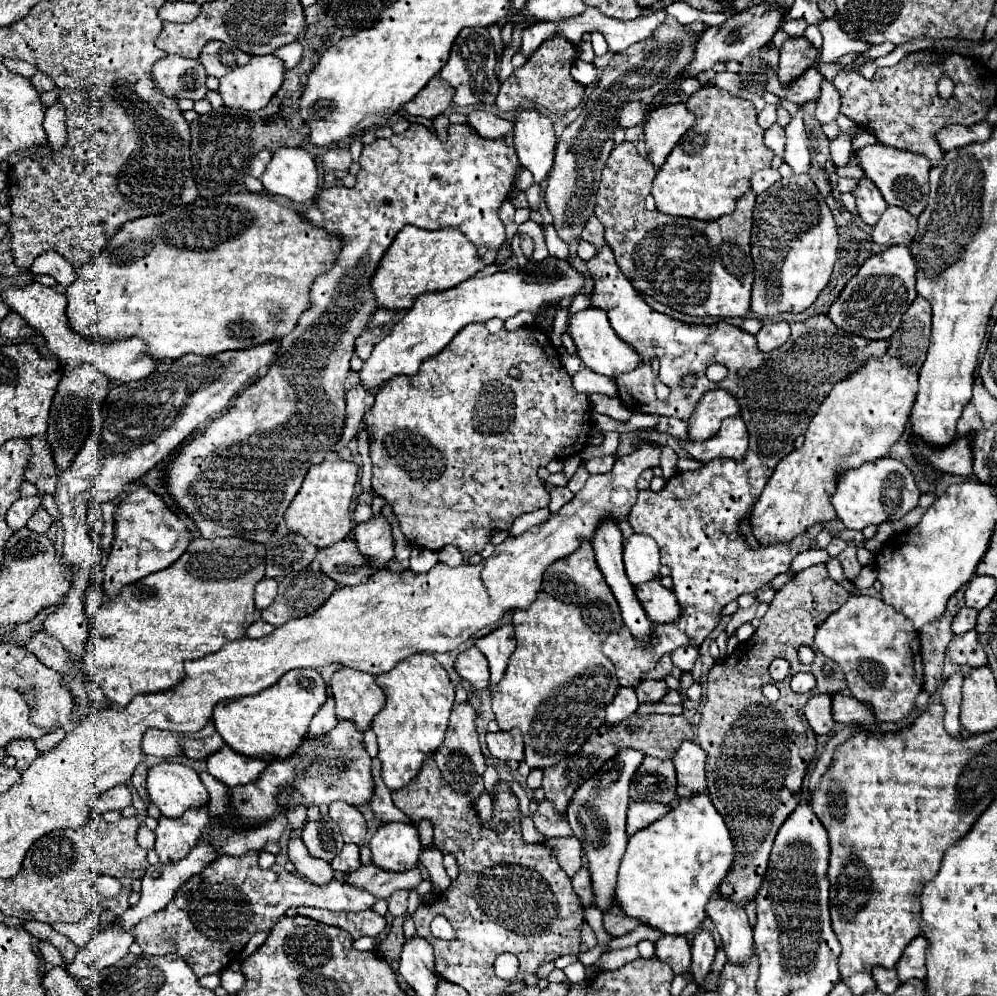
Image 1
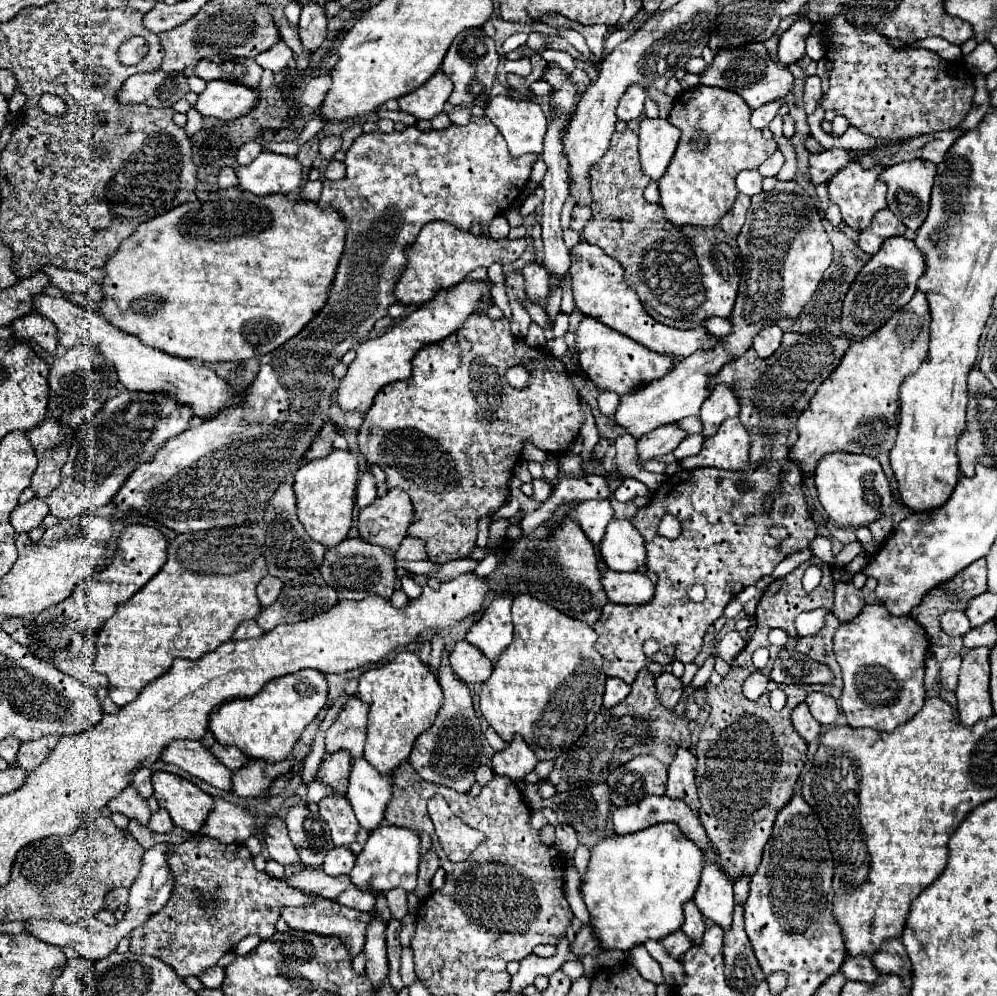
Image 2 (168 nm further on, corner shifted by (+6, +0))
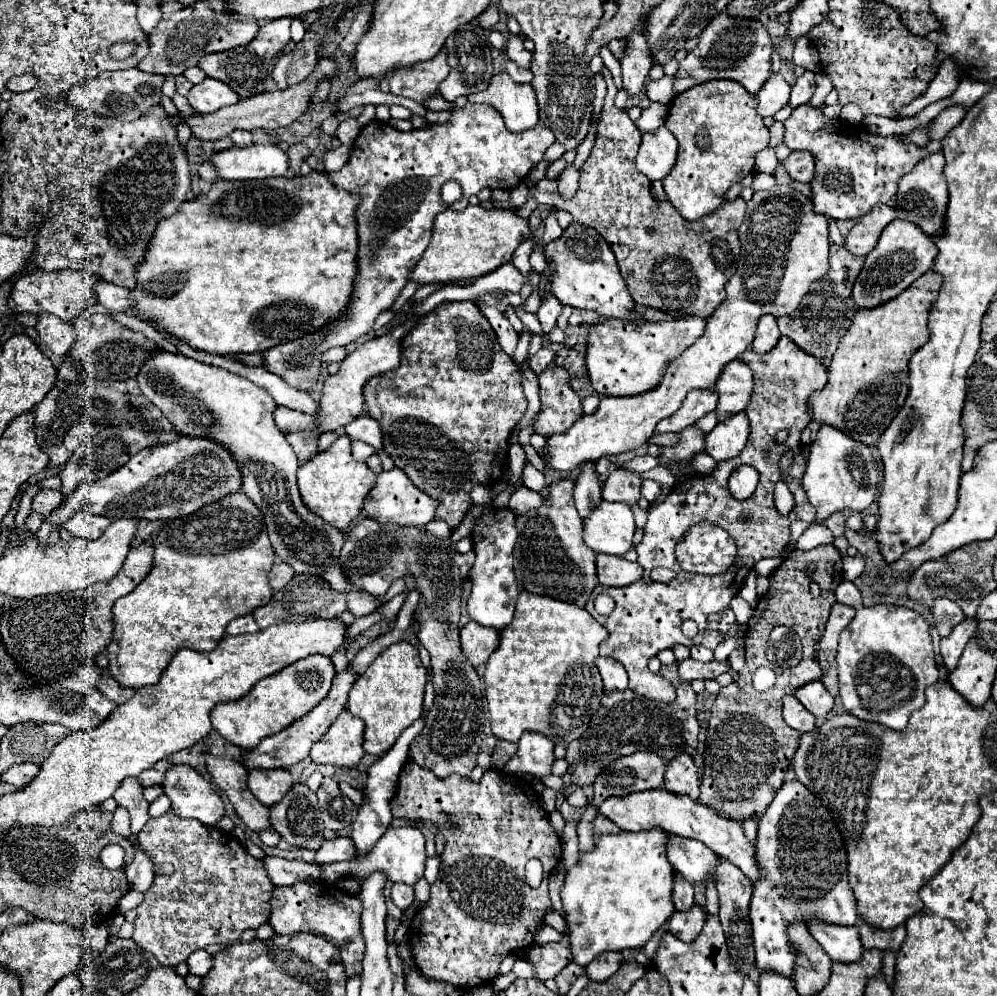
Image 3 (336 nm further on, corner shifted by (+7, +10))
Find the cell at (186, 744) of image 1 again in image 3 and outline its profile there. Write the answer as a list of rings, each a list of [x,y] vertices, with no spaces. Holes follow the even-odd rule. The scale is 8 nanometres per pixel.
[[[346,668],[340,674],[336,674],[328,696],[316,708],[312,708],[306,716],[296,720],[294,724],[290,724],[286,730],[264,738],[256,748],[252,748],[244,756],[240,756],[240,762],[248,770],[252,770],[252,768],[288,768],[288,766],[304,760],[308,756],[312,744],[316,740],[320,740],[320,736],[324,736],[324,732],[330,728],[330,724],[336,720],[336,716],[344,710],[344,706],[348,702],[348,692],[350,692],[350,686],[354,684],[354,680],[356,680],[356,676],[354,676],[354,672],[350,668]]]

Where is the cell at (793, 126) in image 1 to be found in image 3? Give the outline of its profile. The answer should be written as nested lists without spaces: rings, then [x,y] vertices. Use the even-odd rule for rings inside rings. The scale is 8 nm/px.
[[[756,174],[754,182],[752,182],[752,188],[754,188],[754,190],[768,190],[768,188],[772,188],[774,184],[776,184],[774,174]]]

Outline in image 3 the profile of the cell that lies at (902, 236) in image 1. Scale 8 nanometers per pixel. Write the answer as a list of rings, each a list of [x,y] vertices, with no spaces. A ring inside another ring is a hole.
[[[878,204],[872,212],[864,214],[850,230],[846,238],[846,248],[856,256],[866,256],[876,246],[882,230],[896,218],[896,210],[888,204]]]

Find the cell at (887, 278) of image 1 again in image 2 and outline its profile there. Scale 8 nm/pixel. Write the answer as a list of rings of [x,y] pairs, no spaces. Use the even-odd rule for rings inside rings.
[[[905,236],[887,238],[881,250],[863,266],[861,274],[857,274],[853,286],[849,288],[849,294],[845,296],[841,316],[843,332],[855,340],[861,340],[875,332],[879,326],[883,326],[897,310],[901,310],[913,298],[917,290],[917,280],[923,276],[923,272],[925,256],[913,240]]]

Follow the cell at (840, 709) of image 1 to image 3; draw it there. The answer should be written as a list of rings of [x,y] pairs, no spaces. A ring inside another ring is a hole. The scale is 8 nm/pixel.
[[[816,680],[796,690],[794,694],[816,718],[826,718],[834,708],[834,696],[826,690],[826,686]]]

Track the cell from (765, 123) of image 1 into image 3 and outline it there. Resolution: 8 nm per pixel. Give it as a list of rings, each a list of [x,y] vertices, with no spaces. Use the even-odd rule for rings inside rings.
[[[772,74],[758,92],[758,114],[762,118],[774,116],[780,108],[788,104],[788,98],[790,98],[788,82],[780,74]]]

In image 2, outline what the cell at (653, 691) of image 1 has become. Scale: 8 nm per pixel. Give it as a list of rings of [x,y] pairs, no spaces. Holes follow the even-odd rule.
[[[661,674],[661,676],[657,676],[657,694],[661,696],[661,704],[663,706],[673,708],[679,702],[679,698],[681,698],[683,688],[685,686],[683,686],[681,678],[677,678],[673,674]]]

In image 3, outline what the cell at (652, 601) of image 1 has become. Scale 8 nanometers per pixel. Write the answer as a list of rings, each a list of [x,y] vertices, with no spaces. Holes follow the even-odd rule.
[[[596,556],[596,570],[598,570],[598,582],[604,586],[630,586],[638,582],[644,574],[638,562],[628,562],[620,556]]]

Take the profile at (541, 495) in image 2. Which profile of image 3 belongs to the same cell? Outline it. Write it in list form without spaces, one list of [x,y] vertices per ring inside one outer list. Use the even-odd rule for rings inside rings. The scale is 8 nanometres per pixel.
[[[522,486],[522,488],[518,488],[518,490],[510,496],[508,508],[510,508],[516,516],[520,516],[520,514],[524,514],[524,512],[528,512],[528,510],[532,510],[532,508],[538,508],[542,502],[544,502],[544,498],[542,498],[540,492],[528,490],[526,486]]]

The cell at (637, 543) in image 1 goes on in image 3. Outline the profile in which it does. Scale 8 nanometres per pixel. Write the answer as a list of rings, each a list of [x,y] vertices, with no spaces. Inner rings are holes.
[[[602,502],[596,512],[584,518],[584,542],[596,554],[624,556],[632,548],[636,524],[628,504]]]

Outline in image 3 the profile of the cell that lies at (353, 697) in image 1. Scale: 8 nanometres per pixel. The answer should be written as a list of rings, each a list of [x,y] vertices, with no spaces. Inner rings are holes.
[[[344,710],[332,722],[328,732],[312,746],[310,758],[318,764],[352,768],[364,756],[362,732],[364,732],[364,720]]]

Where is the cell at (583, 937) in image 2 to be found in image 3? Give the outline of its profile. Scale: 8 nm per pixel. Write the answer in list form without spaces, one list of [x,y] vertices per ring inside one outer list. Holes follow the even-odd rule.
[[[564,932],[558,942],[550,942],[544,946],[530,946],[526,950],[526,958],[536,966],[536,976],[540,980],[554,978],[572,960],[568,932]]]

